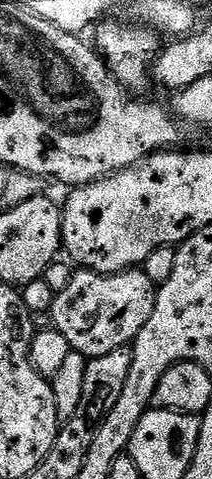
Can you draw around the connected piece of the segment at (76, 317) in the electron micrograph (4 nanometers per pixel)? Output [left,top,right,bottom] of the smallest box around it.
[52,268,158,359]

